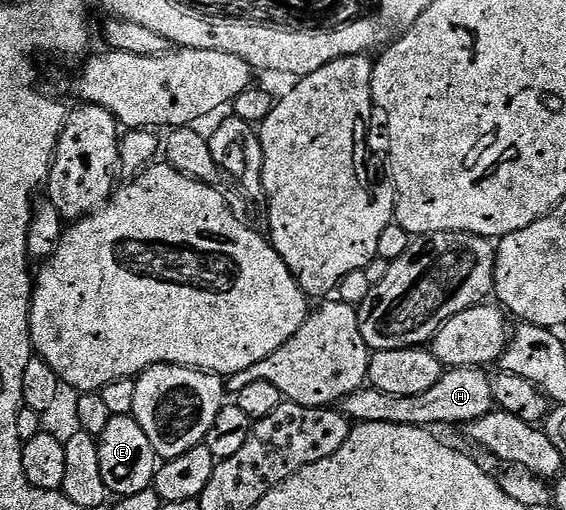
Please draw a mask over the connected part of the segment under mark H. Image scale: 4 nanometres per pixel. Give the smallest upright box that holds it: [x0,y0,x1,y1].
[342,366,495,428]

